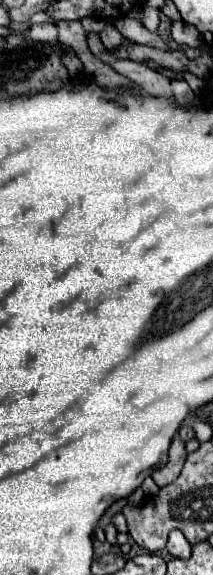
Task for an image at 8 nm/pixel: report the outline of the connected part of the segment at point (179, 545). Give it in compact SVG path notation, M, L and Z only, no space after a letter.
M172 530L170 536L168 536L168 544L166 544L166 550L174 556L174 558L190 558L192 546L188 544L188 540L184 538L184 534L180 530Z

